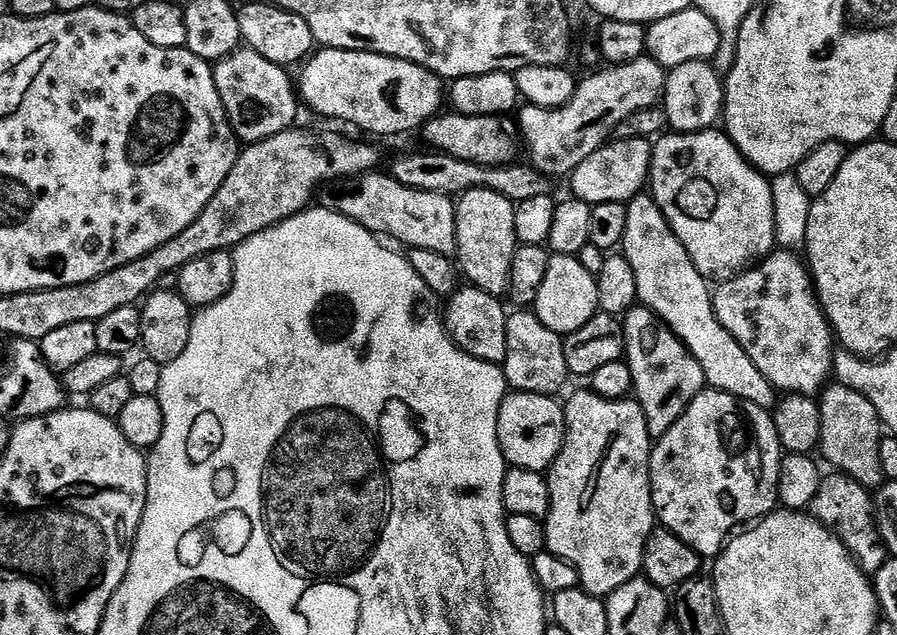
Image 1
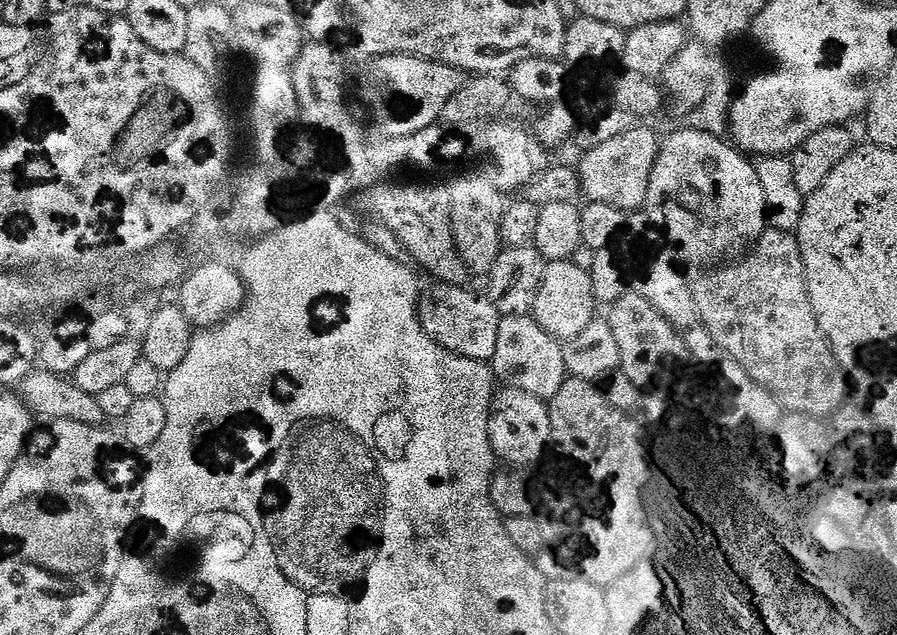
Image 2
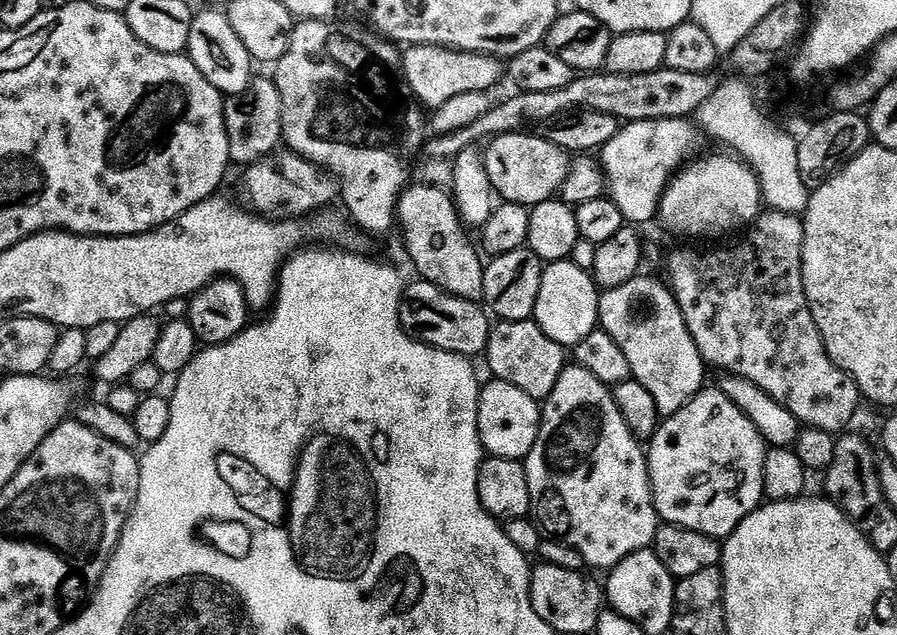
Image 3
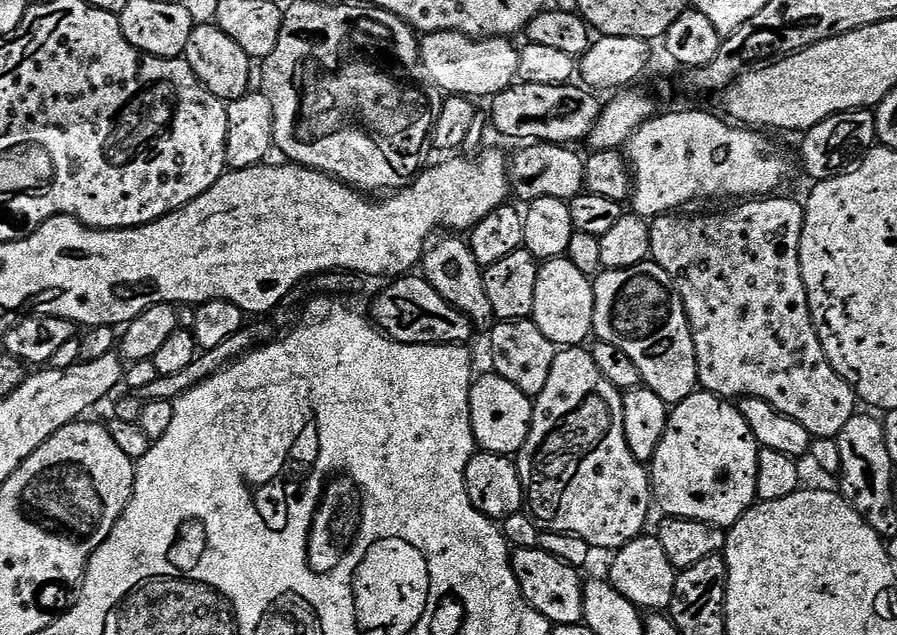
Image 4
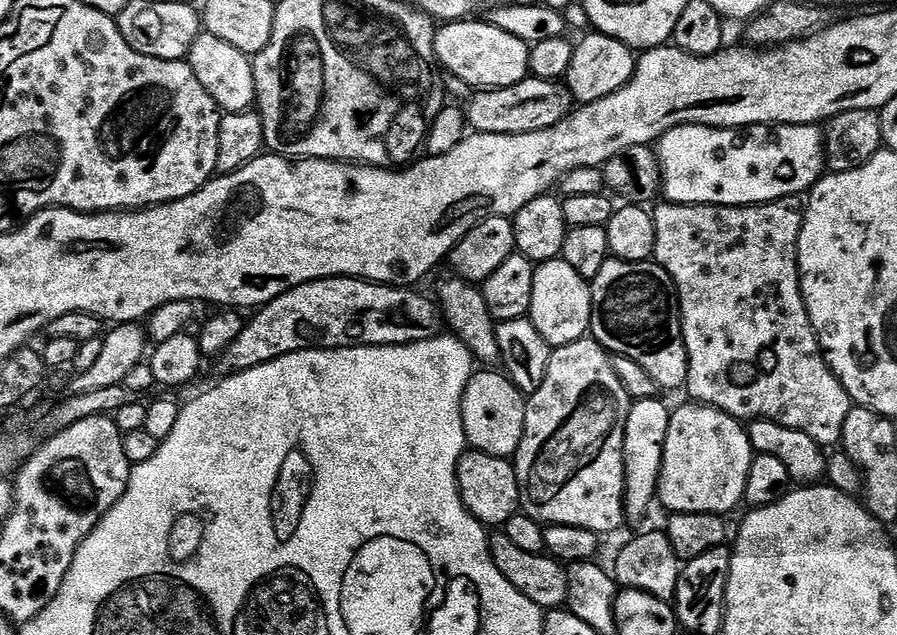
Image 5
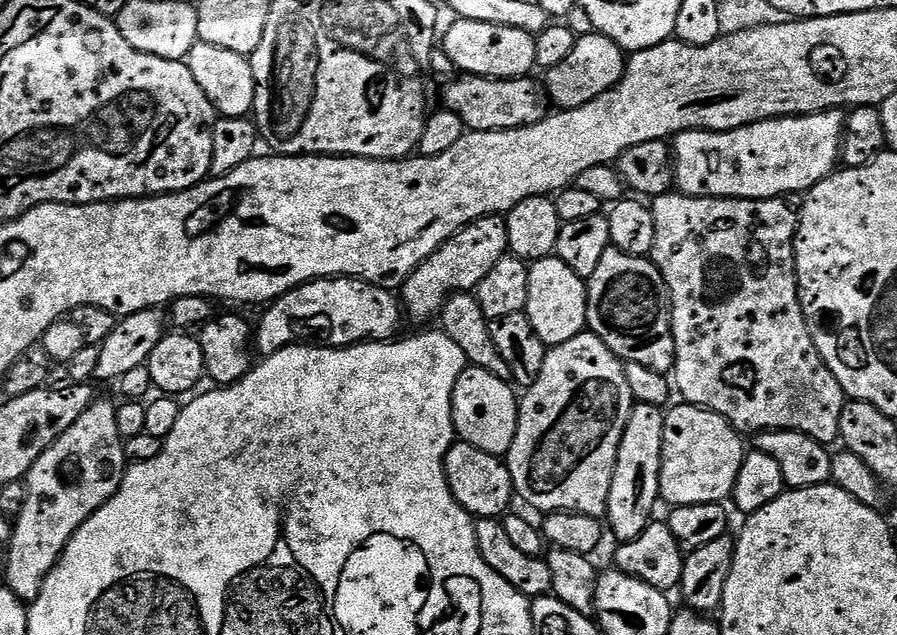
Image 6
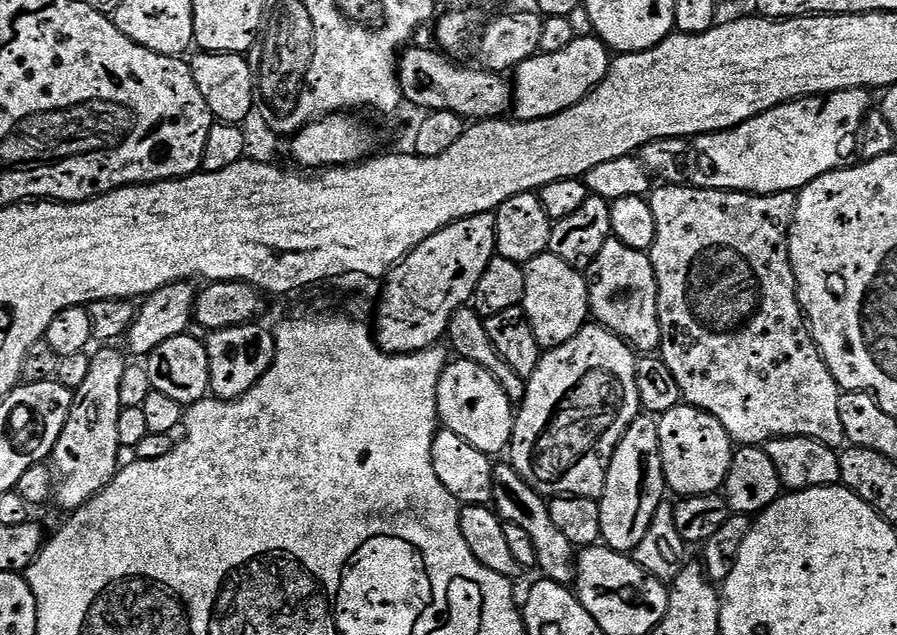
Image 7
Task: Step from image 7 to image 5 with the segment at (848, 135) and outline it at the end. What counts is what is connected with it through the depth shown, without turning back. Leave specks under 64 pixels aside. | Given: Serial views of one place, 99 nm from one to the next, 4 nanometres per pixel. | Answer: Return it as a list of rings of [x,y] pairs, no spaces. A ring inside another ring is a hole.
[[[680,124],[676,128],[670,129],[670,131],[664,133],[664,135],[660,137],[658,143],[655,145],[654,151],[656,159],[660,164],[660,188],[662,189],[662,196],[669,204],[721,204],[722,206],[734,206],[735,208],[741,208],[744,204],[770,204],[774,200],[788,200],[789,198],[796,198],[792,196],[798,195],[799,192],[801,192],[801,194],[807,193],[809,189],[811,189],[812,185],[820,179],[826,168],[824,163],[822,132],[815,124],[755,124],[749,128],[707,128],[705,124]]]

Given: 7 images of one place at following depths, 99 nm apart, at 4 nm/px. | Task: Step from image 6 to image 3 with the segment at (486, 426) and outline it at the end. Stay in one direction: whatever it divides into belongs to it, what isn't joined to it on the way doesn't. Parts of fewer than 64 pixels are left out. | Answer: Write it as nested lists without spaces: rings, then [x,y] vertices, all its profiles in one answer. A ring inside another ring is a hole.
[[[489,379],[481,387],[478,402],[478,434],[481,445],[488,456],[510,458],[523,461],[528,451],[534,446],[536,435],[540,429],[541,405],[526,390],[518,390],[518,386],[510,386],[510,382]]]

